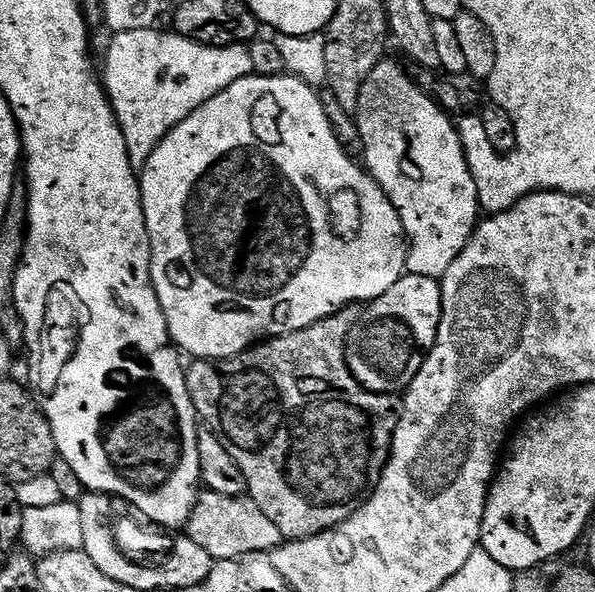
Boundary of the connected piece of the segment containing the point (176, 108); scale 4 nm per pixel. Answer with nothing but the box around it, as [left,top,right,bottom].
[103,28,253,148]

